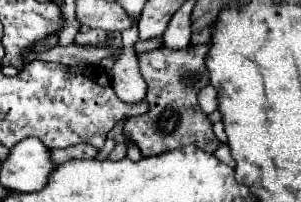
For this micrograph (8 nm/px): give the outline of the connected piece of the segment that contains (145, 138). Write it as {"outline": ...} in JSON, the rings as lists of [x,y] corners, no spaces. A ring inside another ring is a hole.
{"outline":[[[197,44],[187,46],[183,50],[171,50],[167,46],[161,46],[153,52],[137,54],[141,74],[147,82],[147,102],[149,112],[143,116],[135,116],[125,120],[123,134],[137,144],[143,156],[153,156],[163,150],[181,148],[187,144],[195,144],[201,150],[207,150],[213,154],[221,142],[213,134],[213,124],[209,116],[201,110],[197,96],[199,92],[209,86],[209,70],[205,66],[205,56],[209,52],[211,44]]]}

